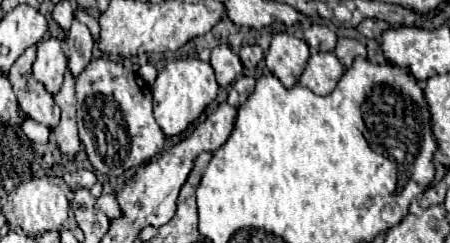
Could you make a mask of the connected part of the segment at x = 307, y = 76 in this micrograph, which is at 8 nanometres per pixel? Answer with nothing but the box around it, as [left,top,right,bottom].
[297,52,345,96]

